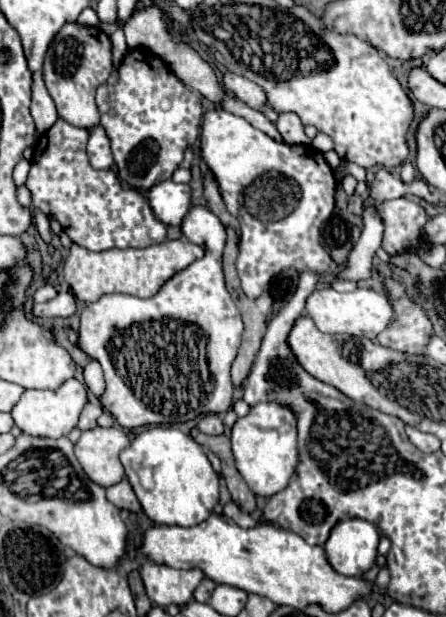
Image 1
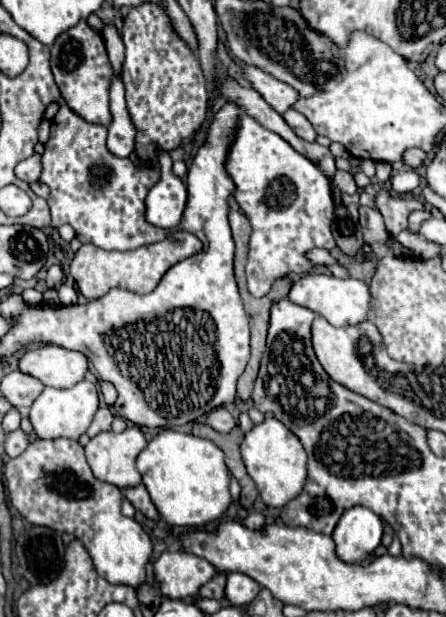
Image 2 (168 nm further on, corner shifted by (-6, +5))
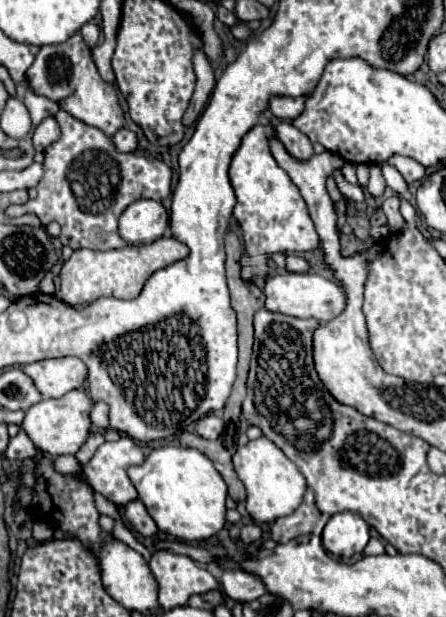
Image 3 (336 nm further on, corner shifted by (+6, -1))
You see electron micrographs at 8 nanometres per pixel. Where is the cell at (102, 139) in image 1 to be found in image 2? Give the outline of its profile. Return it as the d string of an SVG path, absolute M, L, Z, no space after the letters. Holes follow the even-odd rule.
M114 74L110 82L110 112L112 112L112 122L108 126L106 146L114 156L126 158L134 150L136 130L128 118L126 100L124 100L124 82L118 74Z

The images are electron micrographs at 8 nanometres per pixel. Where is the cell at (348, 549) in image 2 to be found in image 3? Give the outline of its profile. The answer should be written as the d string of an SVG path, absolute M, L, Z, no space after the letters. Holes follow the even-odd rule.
M340 512L334 514L322 532L322 544L334 556L350 558L356 552L362 552L370 538L370 526L360 514Z

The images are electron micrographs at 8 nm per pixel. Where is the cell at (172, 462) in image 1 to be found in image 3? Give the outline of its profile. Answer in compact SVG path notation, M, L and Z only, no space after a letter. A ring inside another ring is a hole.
M162 446L150 452L140 466L128 468L128 476L138 490L156 526L186 542L202 542L218 534L226 524L226 482L202 452L182 446Z

